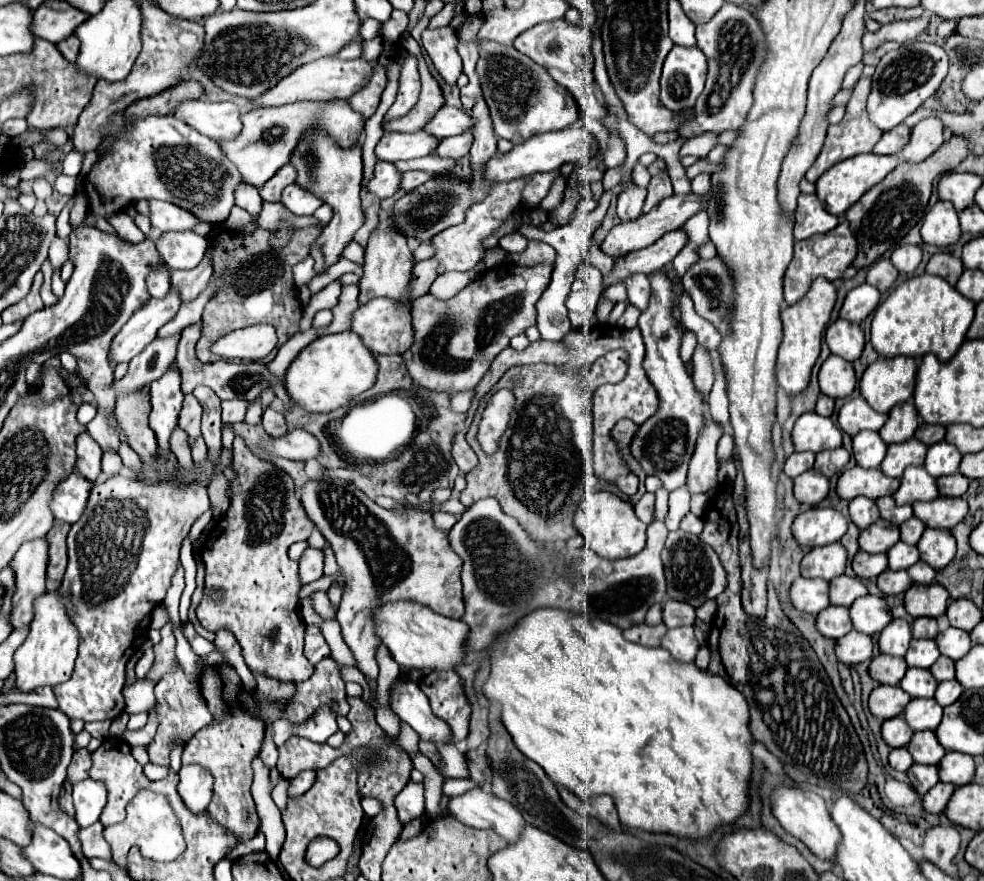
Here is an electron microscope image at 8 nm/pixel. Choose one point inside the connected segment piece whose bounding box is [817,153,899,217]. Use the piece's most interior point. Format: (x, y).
(844, 183)

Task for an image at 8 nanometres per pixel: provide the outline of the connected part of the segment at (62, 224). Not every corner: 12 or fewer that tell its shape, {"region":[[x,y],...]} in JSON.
{"region":[[75,197],[69,199],[61,215],[57,217],[59,237],[69,237],[69,209]]}

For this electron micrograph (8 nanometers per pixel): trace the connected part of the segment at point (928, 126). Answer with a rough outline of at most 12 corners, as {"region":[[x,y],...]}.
{"region":[[927,117],[913,127],[899,155],[919,163],[945,141],[941,119]]}

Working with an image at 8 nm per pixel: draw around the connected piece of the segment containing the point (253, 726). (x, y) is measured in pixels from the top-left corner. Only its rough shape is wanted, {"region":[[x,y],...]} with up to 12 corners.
{"region":[[233,705],[185,745],[215,777],[211,817],[255,837],[251,761],[265,725]]}

